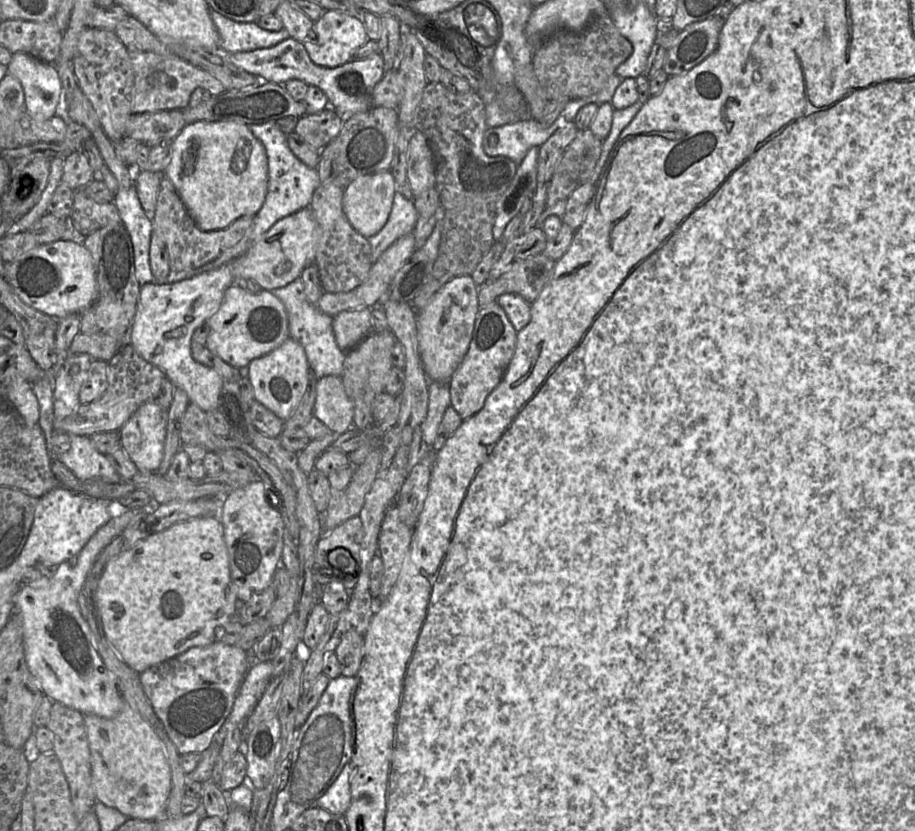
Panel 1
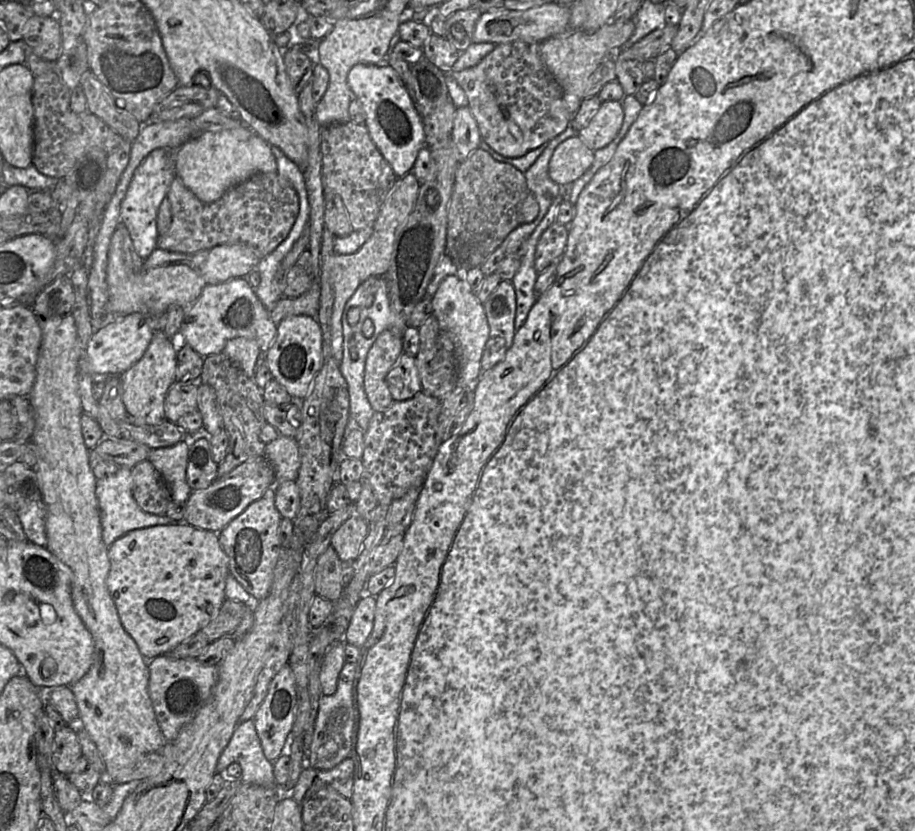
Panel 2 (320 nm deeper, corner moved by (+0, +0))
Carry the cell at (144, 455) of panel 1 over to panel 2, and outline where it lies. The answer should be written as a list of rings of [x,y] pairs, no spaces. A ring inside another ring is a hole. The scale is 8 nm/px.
[[[155,330],[141,359],[119,375],[123,388],[122,400],[129,416],[156,425],[165,417],[164,401],[169,387],[176,381],[176,346],[163,330]]]

